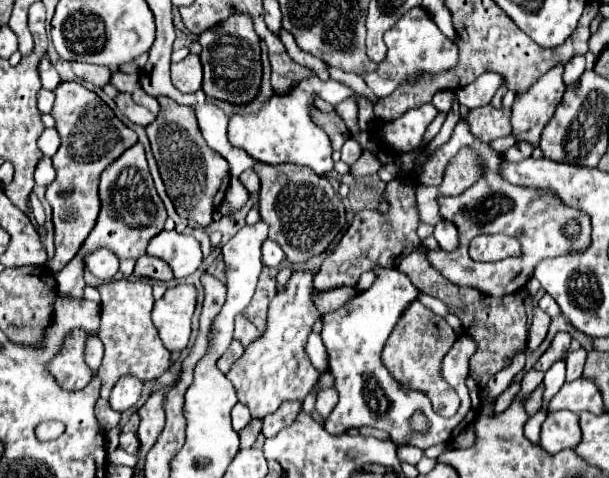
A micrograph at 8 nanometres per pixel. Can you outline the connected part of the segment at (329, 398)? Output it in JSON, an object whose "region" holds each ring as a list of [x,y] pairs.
{"region":[[[324,388],[318,392],[318,400],[316,400],[316,412],[322,418],[328,418],[328,414],[334,410],[334,406],[338,404],[338,392],[336,388]]]}

